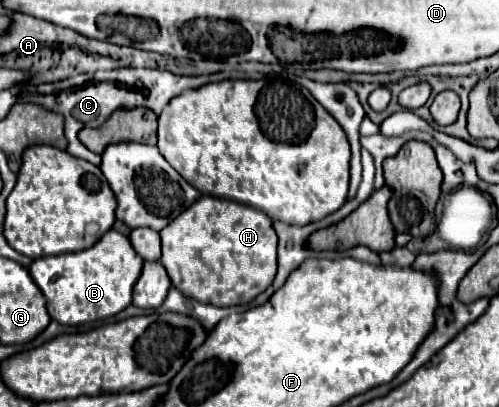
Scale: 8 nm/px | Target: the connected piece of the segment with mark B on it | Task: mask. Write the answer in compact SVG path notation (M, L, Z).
M112 228L88 250L34 260L30 274L46 298L46 308L52 320L78 326L114 316L128 308L132 304L132 288L142 272L142 264L144 260L140 260L130 240Z

